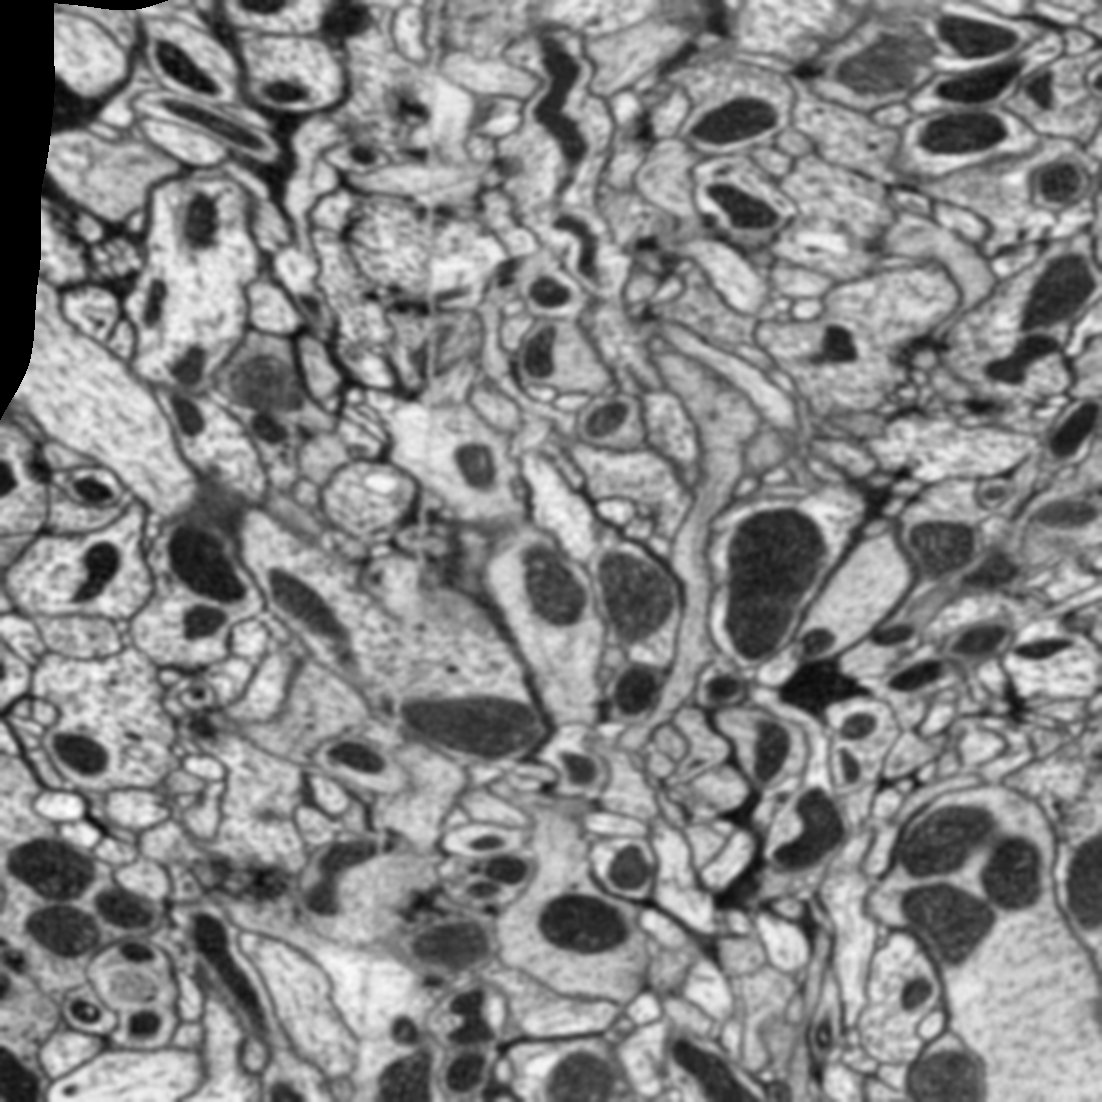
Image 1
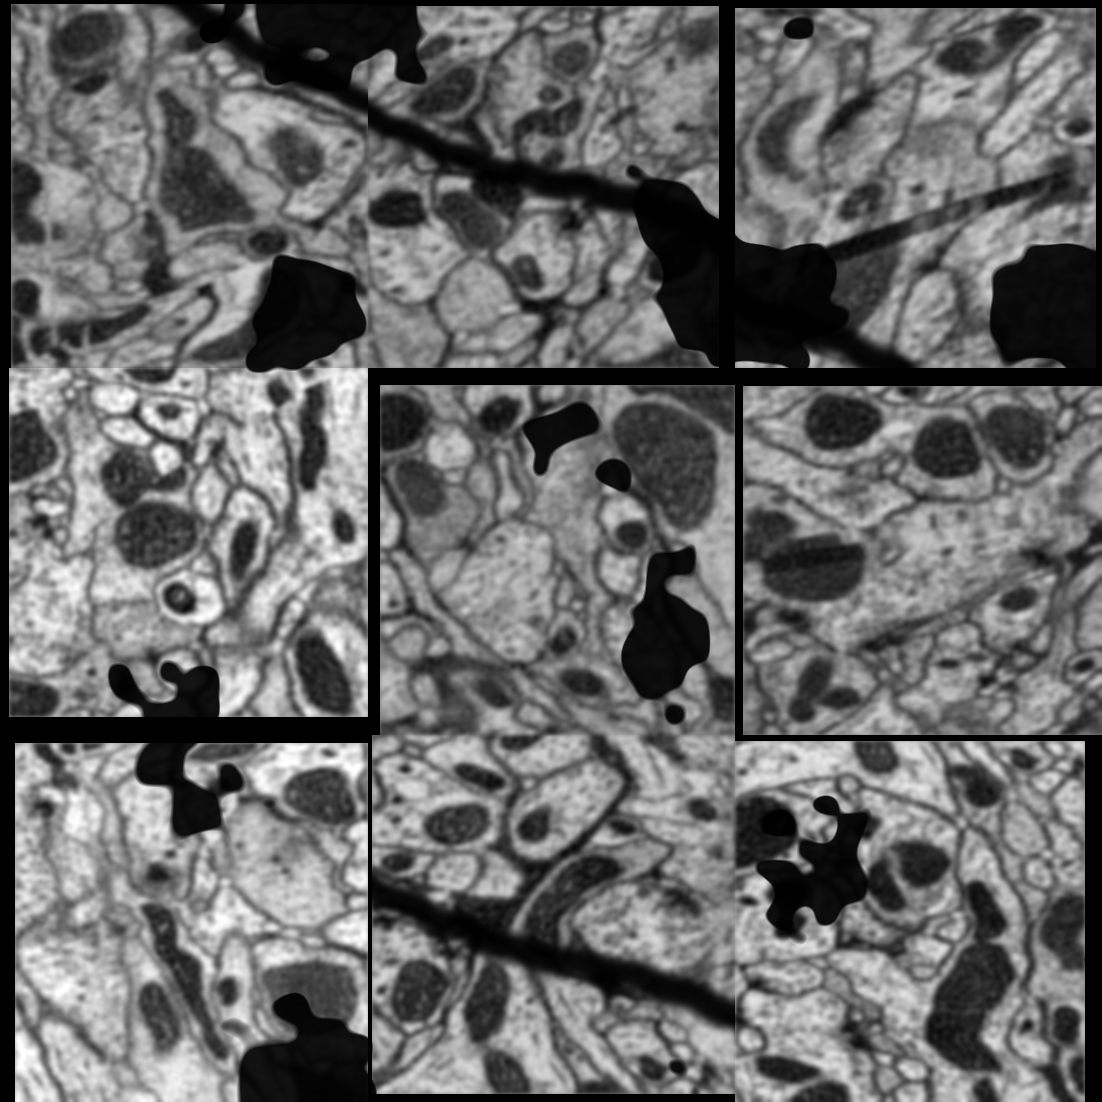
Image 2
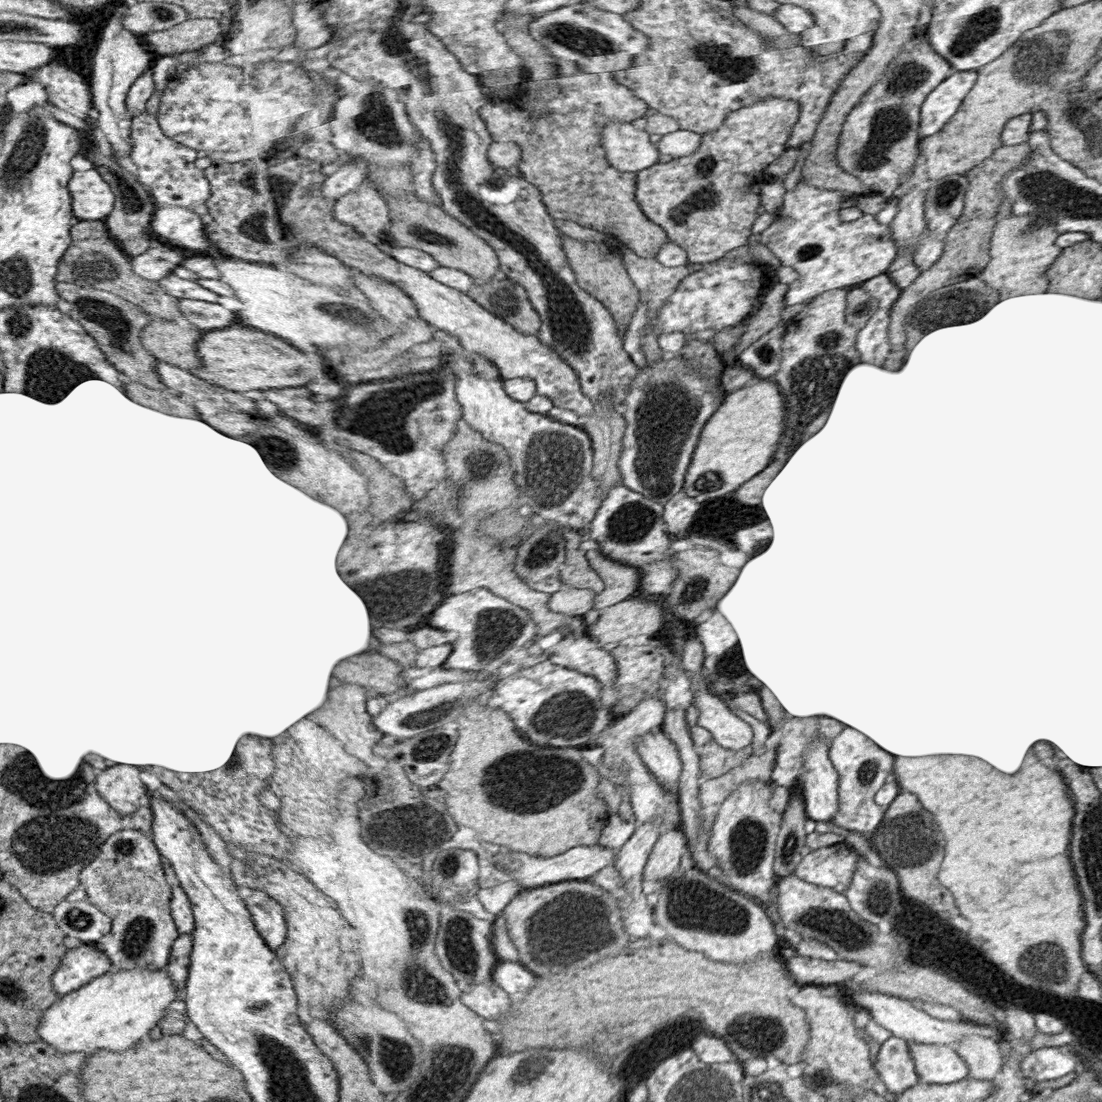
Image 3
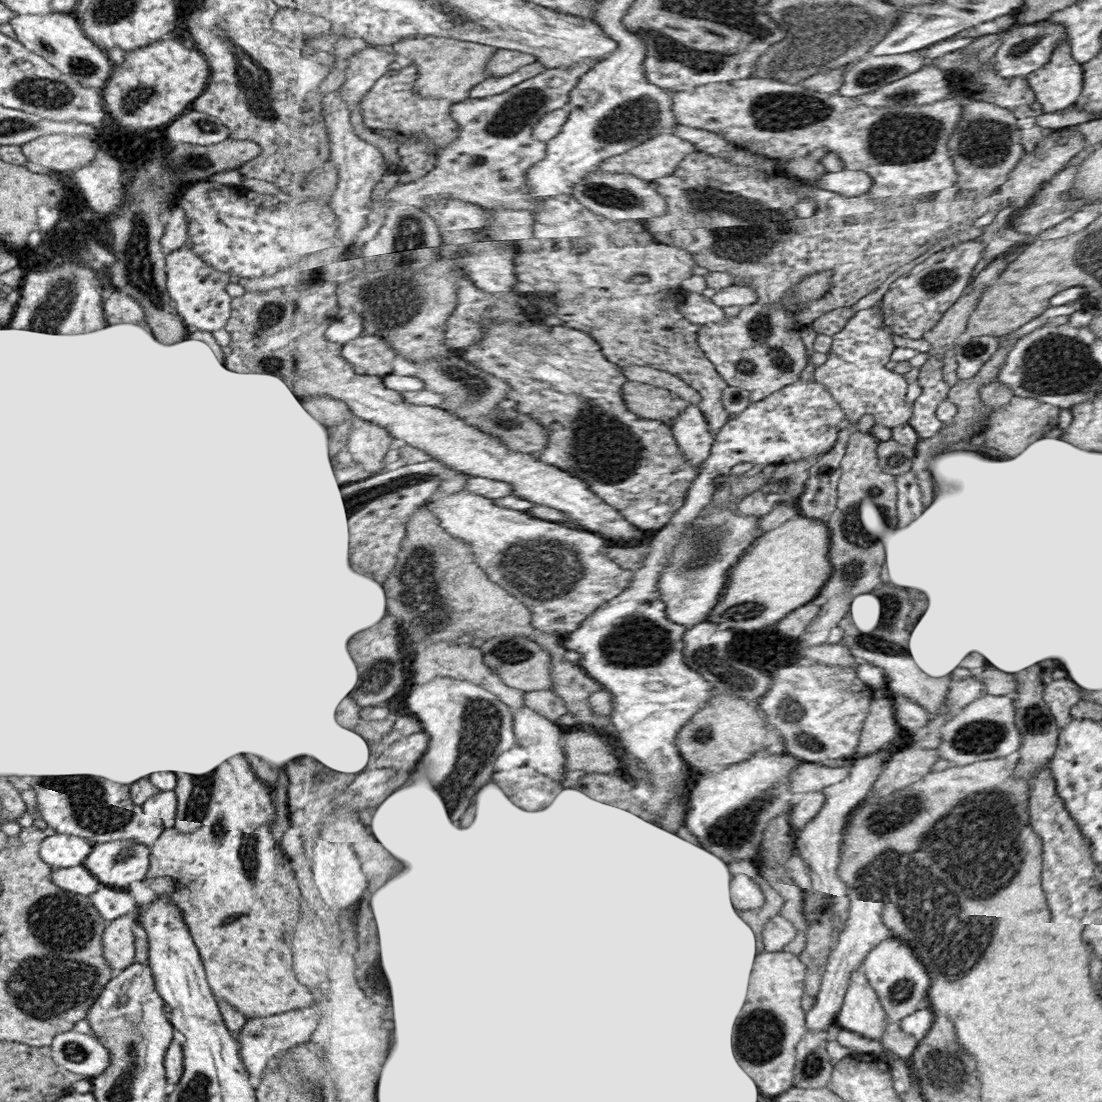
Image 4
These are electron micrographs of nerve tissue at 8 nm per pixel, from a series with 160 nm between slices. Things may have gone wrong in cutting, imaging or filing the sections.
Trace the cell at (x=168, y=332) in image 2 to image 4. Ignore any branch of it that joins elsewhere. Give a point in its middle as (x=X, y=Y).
(x=410, y=753)

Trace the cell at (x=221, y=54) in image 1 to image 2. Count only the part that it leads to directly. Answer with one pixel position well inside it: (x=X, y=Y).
(x=466, y=758)

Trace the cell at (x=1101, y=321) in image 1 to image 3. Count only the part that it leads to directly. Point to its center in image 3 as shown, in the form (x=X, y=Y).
(x=943, y=103)

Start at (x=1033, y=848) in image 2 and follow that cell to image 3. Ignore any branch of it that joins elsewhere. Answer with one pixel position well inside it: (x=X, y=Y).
(x=168, y=341)

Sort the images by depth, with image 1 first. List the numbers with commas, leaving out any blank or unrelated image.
1, 3, 4, 2

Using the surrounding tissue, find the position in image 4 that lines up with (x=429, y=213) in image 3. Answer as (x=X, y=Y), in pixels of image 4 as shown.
(x=442, y=344)

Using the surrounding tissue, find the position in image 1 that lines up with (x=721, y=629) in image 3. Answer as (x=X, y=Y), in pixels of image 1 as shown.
(x=786, y=822)

